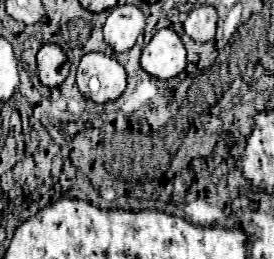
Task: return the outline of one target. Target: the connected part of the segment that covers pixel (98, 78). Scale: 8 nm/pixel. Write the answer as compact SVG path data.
M87 53L77 67L77 85L85 98L95 103L115 101L125 91L125 79L119 61L105 53Z

